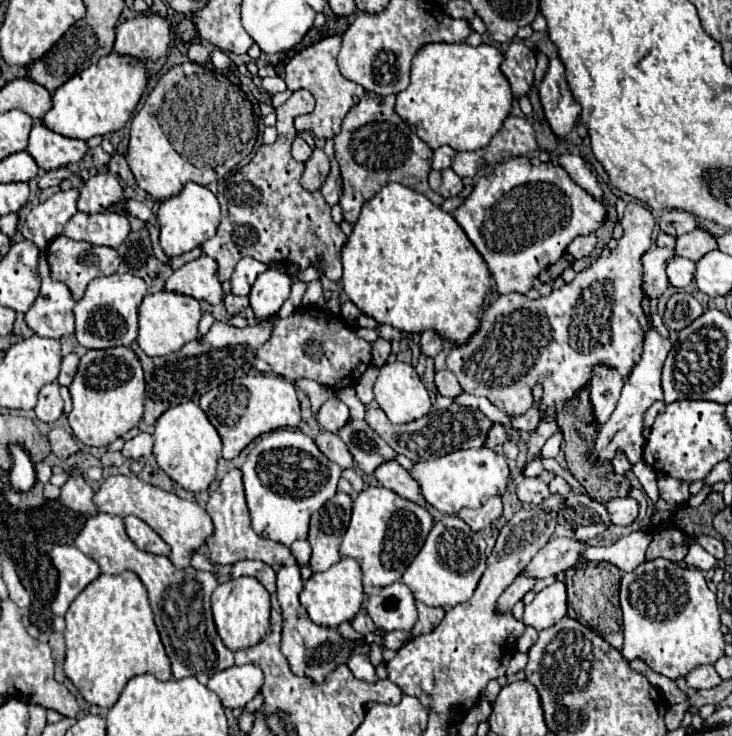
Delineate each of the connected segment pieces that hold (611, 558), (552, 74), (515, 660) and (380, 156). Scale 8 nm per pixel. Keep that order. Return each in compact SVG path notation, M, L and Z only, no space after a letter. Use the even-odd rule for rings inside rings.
M666 518L666 520L660 520L658 524L654 524L650 530L632 532L610 546L604 546L604 544L588 546L588 550L584 550L584 560L588 560L588 562L606 560L606 562L612 562L614 566L618 566L622 572L632 572L638 564L644 562L644 552L646 552L648 544L652 542L652 536L670 526L672 526L672 518Z
M554 58L548 64L548 72L538 88L544 116L558 138L564 138L576 126L580 116L580 104L576 104L564 74L564 64Z
M516 651L508 664L506 674L515 674L520 670L524 670L527 662L528 655L526 653Z
M366 92L364 98L346 114L342 122L342 132L334 136L336 160L340 164L340 176L342 176L340 208L348 224L356 224L362 204L370 200L376 192L380 192L388 182L400 182L404 186L410 186L412 190L424 194L436 206L442 206L444 202L444 198L436 192L432 198L432 188L428 186L428 172L432 168L434 152L426 142L422 142L416 136L416 132L410 126L406 126L404 120L400 120L394 114L394 104L396 104L394 94L378 96ZM382 108L386 108L384 122L382 122Z

